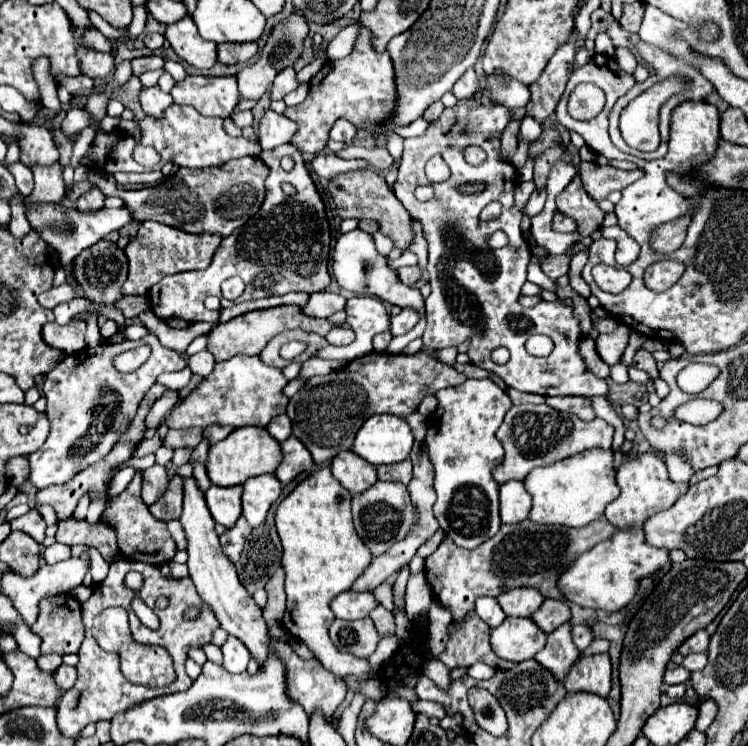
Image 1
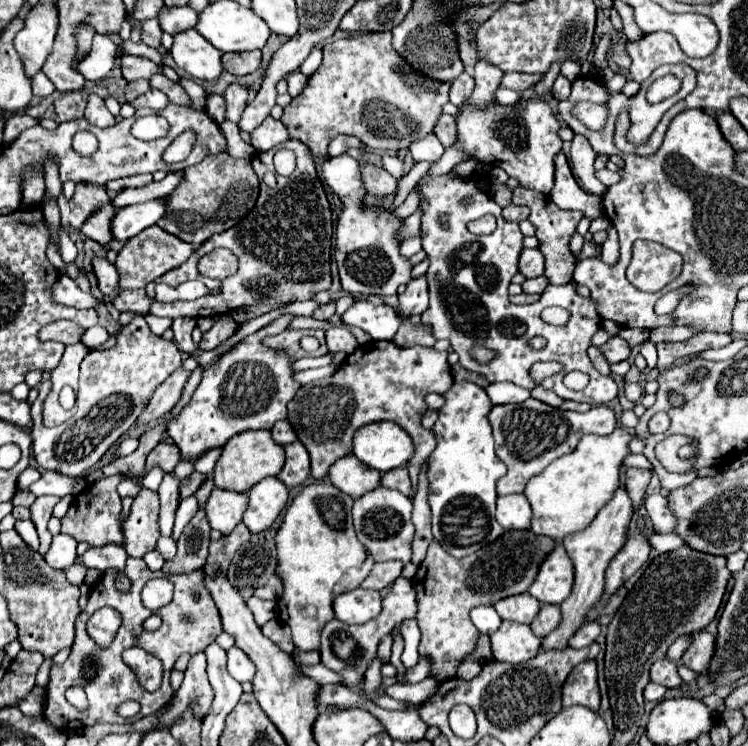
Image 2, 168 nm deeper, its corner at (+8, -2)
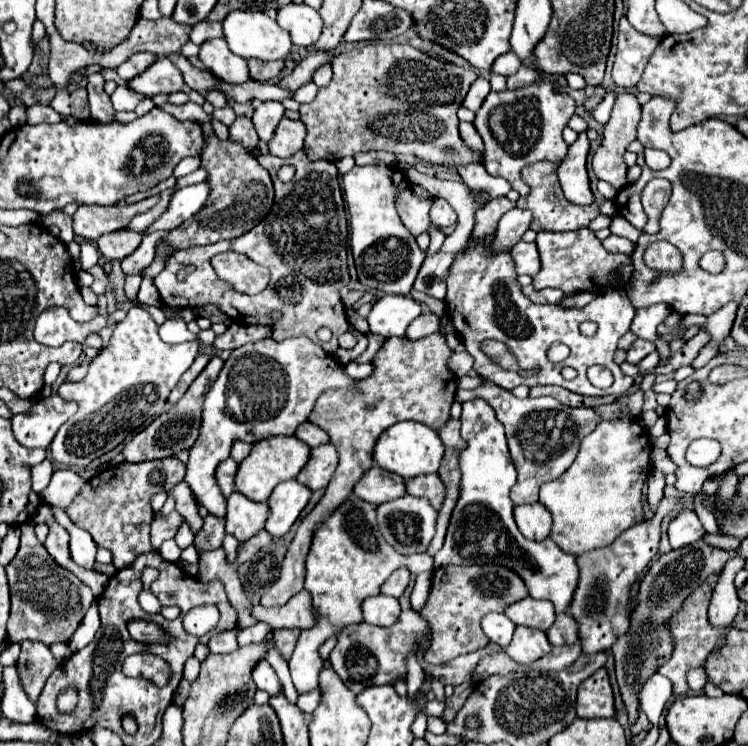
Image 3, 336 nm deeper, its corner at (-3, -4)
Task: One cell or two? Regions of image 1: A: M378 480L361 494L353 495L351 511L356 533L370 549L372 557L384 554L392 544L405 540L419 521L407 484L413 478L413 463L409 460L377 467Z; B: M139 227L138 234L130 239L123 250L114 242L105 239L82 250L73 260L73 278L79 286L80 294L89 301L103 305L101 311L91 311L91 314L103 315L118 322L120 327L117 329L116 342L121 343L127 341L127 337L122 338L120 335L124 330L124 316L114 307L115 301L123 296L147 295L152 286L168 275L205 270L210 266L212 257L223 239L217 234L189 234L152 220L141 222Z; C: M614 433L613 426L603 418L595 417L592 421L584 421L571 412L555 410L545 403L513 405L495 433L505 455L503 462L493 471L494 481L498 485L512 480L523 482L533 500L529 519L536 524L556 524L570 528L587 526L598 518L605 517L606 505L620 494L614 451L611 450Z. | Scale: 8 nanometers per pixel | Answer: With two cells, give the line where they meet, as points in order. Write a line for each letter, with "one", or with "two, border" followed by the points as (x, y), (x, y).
A: two, border (378, 480), (399, 481), (406, 485)
B: two, border (123, 250), (128, 268), (125, 281), (120, 288), (121, 296)
C: two, border (610, 449), (586, 449), (549, 465), (539, 466), (523, 481)

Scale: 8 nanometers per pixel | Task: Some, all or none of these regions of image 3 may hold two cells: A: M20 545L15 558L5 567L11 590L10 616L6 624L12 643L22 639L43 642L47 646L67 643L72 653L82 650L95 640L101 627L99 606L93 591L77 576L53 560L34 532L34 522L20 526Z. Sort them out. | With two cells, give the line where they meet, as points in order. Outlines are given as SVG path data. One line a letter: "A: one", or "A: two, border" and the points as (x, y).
A: two, border (96, 601), (84, 613), (67, 643)

